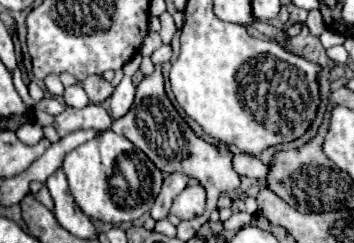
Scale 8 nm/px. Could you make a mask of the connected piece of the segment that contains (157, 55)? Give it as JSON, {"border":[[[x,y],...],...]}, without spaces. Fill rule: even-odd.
{"border":[[[160,46],[160,48],[152,54],[152,62],[154,62],[156,66],[162,66],[162,64],[170,62],[170,58],[172,58],[172,48],[170,48],[170,46]]]}

